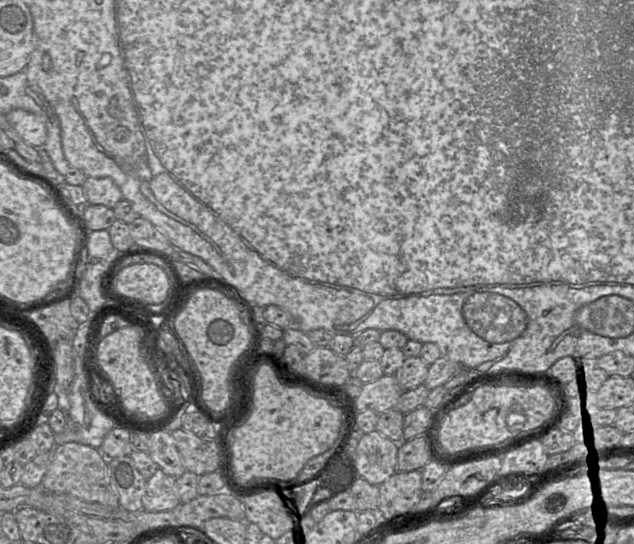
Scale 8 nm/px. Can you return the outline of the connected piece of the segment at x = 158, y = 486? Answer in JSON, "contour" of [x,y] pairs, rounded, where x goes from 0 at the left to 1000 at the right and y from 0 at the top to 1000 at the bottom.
{"contour":[[[249,860],[243,873],[232,882],[226,936],[235,941],[271,939],[282,926],[278,879]]]}

